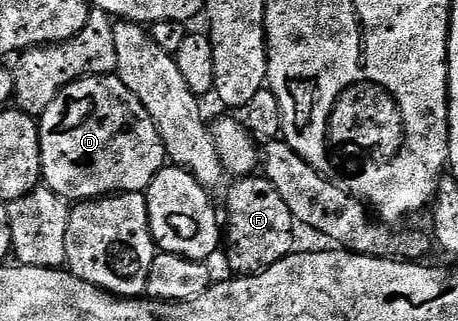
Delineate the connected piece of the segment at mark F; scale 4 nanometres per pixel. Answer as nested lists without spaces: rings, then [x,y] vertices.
[[[242,176],[233,182],[225,201],[227,221],[223,239],[227,245],[227,261],[236,274],[258,273],[294,252],[295,220],[289,206],[266,176]]]

